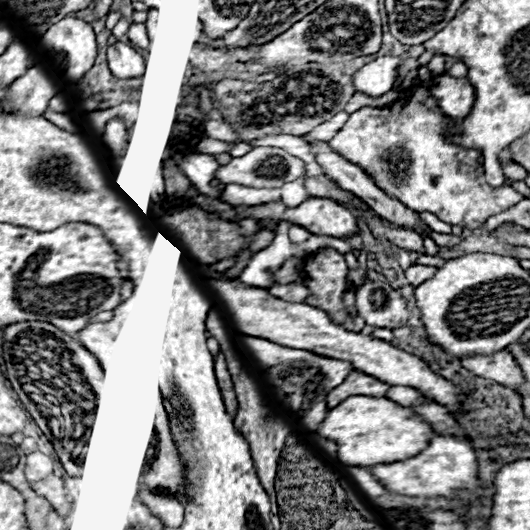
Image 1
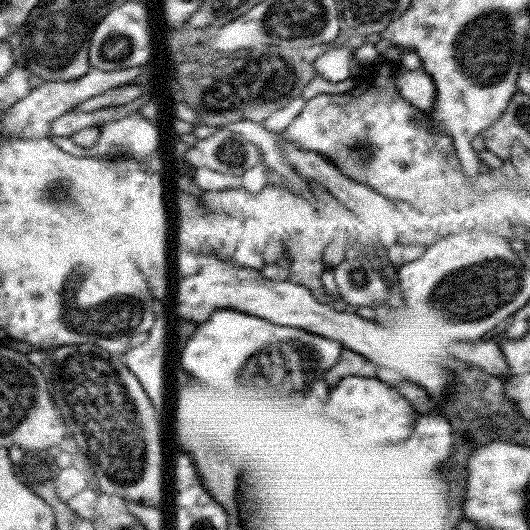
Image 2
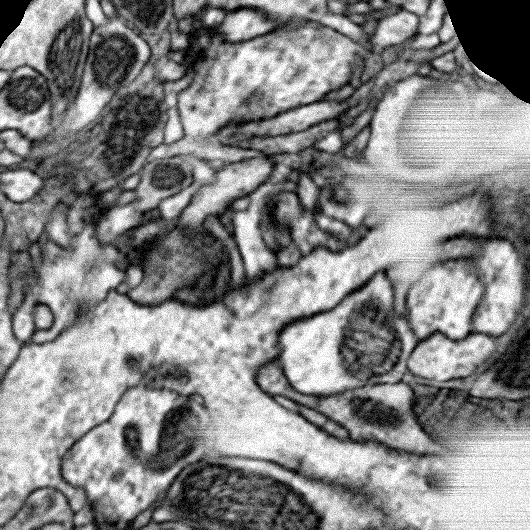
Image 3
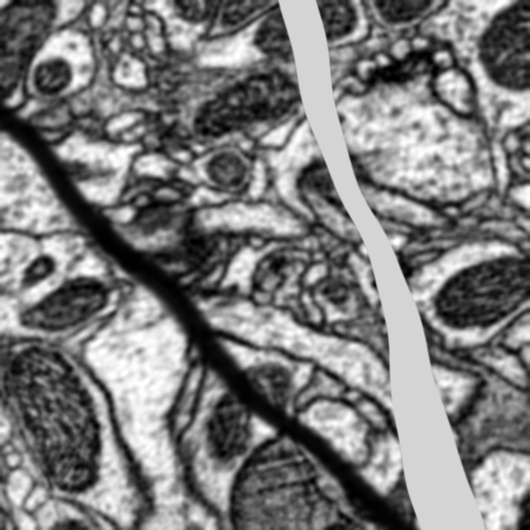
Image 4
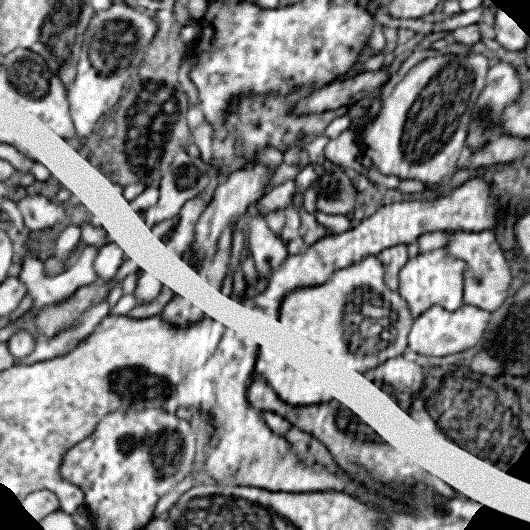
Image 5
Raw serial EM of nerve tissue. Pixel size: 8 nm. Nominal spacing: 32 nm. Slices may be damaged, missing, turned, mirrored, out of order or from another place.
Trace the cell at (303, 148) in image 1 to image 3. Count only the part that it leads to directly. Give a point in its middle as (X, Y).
(249, 82)

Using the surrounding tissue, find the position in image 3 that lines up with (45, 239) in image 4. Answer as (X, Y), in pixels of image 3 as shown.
(113, 415)

